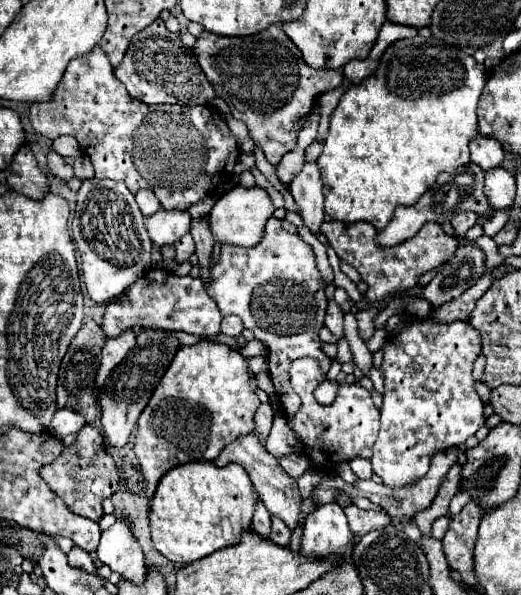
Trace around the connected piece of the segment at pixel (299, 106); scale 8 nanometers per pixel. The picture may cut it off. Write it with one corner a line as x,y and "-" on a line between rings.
277,24
253,36
217,36
213,32
203,32
193,52
217,96
229,104
237,120
247,124
251,138
271,164
277,164
297,146
297,134
315,98
337,88
343,80
337,70
317,70
305,64
297,46

